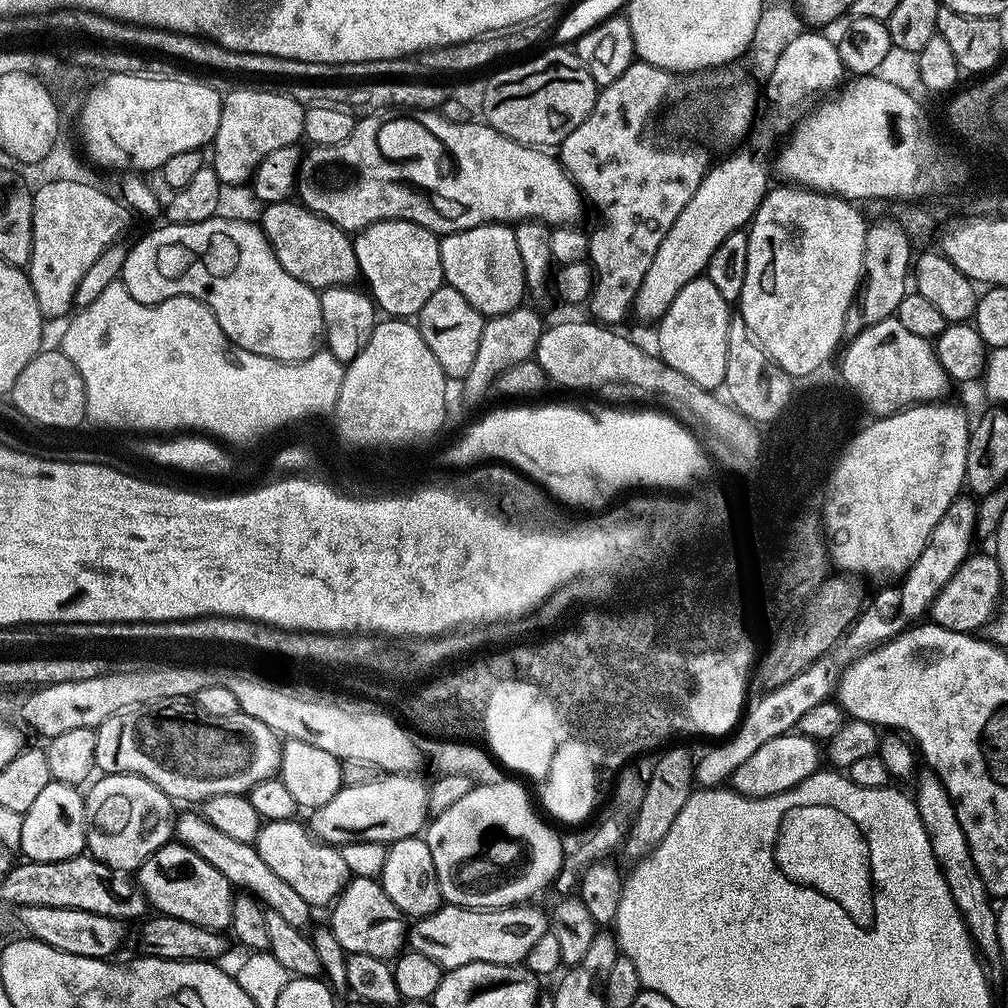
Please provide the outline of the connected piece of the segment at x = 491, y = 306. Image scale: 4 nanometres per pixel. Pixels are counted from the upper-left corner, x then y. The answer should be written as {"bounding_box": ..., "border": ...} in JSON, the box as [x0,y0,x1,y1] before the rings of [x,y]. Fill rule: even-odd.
{"bounding_box":[440,224,526,318],"border":[[[479,224],[473,228],[467,228],[461,232],[447,233],[440,242],[440,257],[442,258],[442,270],[444,271],[443,283],[449,288],[458,290],[462,298],[480,312],[481,316],[491,318],[501,316],[510,310],[521,307],[520,300],[526,293],[524,283],[524,267],[522,256],[518,254],[518,242],[516,233],[507,224]]]}

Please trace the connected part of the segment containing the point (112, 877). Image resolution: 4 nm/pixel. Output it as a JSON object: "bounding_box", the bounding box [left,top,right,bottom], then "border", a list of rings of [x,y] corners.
{"bounding_box":[30,854,146,922],"border":[[[81,854],[73,860],[50,862],[46,866],[52,876],[44,880],[46,887],[52,891],[52,900],[44,896],[36,896],[30,900],[31,907],[47,908],[73,908],[86,910],[90,914],[109,916],[115,920],[131,922],[143,914],[146,909],[144,893],[140,891],[135,879],[127,872],[117,872],[115,868],[108,868],[99,860],[93,860],[91,855]]]}

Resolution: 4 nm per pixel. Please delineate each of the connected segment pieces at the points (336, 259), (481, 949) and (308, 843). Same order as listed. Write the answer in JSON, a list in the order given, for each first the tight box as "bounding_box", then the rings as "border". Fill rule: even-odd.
[{"bounding_box":[258,200,360,290],"border":[[[294,200],[265,205],[262,211],[258,223],[286,274],[317,290],[343,288],[357,283],[355,280],[360,276],[360,267],[354,254],[353,237],[344,229],[309,212]]]},{"bounding_box":[410,906,550,970],"border":[[[442,906],[430,916],[417,919],[410,928],[413,953],[430,958],[442,970],[467,964],[519,965],[530,954],[534,942],[550,931],[550,920],[536,908],[501,906],[491,910],[473,910]]]},{"bounding_box":[255,820,350,906],"border":[[[283,820],[282,822],[268,822],[261,827],[260,834],[256,839],[255,848],[257,853],[267,867],[270,868],[288,886],[292,886],[297,894],[302,897],[311,906],[318,904],[331,905],[336,897],[344,891],[345,884],[350,879],[350,873],[341,853],[335,847],[329,846],[323,842],[317,842],[310,838],[310,832],[307,827],[304,828],[300,822],[293,820]]]}]

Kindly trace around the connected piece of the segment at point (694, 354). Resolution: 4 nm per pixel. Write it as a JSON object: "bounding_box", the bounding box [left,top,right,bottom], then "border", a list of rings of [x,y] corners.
{"bounding_box":[656,274,730,390],"border":[[[701,274],[686,282],[686,286],[678,290],[674,302],[670,302],[670,306],[658,321],[660,329],[656,332],[656,344],[660,347],[659,359],[670,365],[674,371],[699,384],[700,387],[709,390],[719,389],[726,378],[726,338],[730,319],[728,308],[730,308],[729,301],[724,300],[722,294],[718,294],[714,282],[710,282],[707,275]]]}

